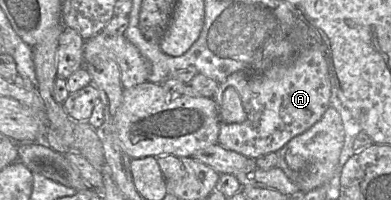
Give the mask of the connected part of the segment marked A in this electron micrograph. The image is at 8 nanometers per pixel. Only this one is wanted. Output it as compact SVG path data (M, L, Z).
M312 44L306 50L301 50L289 64L235 72L219 83L212 99L221 120L218 144L254 160L271 152L277 153L291 139L318 122L331 106L331 82L324 46Z

